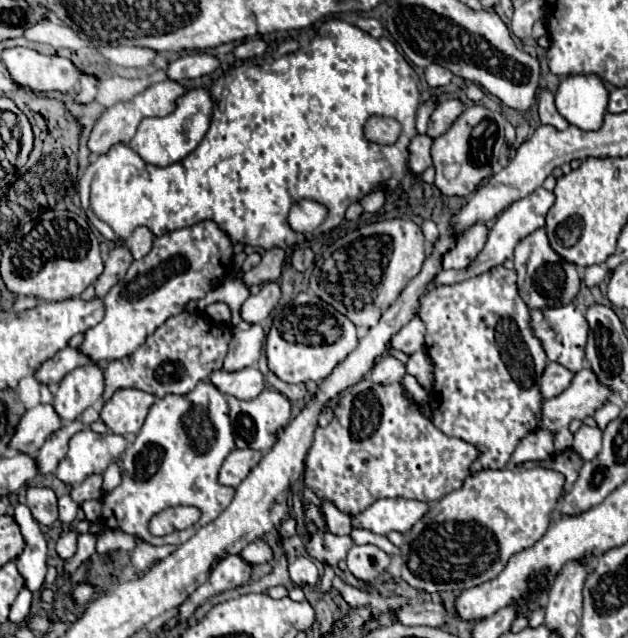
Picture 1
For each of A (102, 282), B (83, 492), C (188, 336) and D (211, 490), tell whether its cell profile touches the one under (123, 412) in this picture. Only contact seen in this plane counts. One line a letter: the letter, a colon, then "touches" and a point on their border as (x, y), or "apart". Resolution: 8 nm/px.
A: apart
B: apart
C: touches (131, 387)
D: touches (144, 418)

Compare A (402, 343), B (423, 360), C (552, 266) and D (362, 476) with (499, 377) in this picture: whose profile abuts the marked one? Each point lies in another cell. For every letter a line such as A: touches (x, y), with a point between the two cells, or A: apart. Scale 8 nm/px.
A: touches (425, 331)
B: touches (433, 366)
C: touches (518, 290)
D: touches (460, 439)

